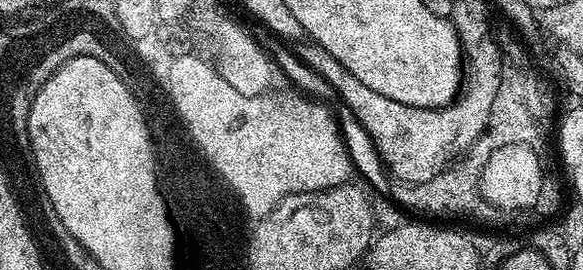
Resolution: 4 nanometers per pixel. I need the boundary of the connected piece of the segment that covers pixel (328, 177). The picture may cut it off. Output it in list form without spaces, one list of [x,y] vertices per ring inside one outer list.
[[[189,54],[175,64],[169,82],[171,91],[175,94],[180,111],[190,122],[195,138],[202,143],[203,150],[218,162],[219,169],[246,199],[243,208],[248,216],[268,215],[281,200],[290,195],[306,191],[328,191],[330,187],[341,187],[348,182],[347,178],[353,175],[350,153],[340,134],[336,116],[329,108],[322,107],[322,102],[303,93],[287,95],[284,99],[246,95],[233,89],[205,59],[195,58],[194,54]]]

